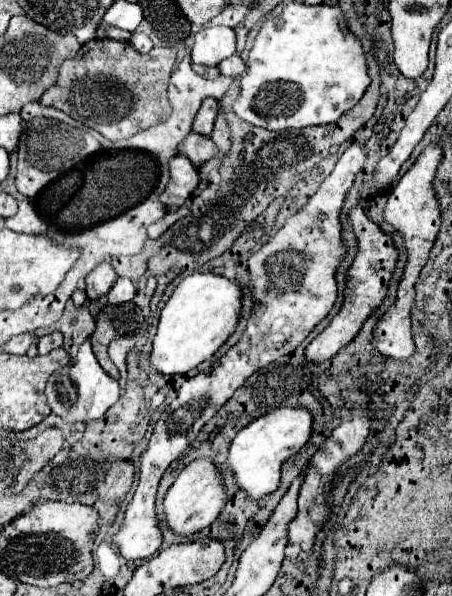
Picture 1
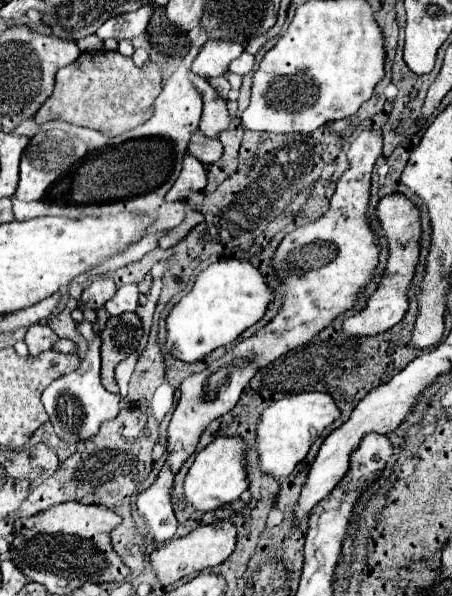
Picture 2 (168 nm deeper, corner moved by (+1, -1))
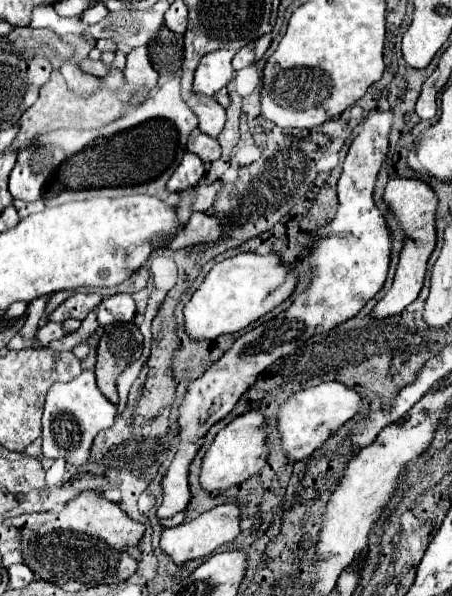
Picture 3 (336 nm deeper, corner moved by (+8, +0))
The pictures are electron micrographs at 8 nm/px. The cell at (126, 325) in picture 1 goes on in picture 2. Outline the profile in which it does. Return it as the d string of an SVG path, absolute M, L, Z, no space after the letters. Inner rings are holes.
M126 312L120 316L108 318L100 340L102 340L102 384L110 392L118 392L118 384L114 380L114 366L132 354L138 348L142 338L142 322L138 314Z

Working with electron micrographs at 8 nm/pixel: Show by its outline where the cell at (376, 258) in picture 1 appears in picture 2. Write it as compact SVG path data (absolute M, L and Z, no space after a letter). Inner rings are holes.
M392 194L392 196L382 198L376 206L376 218L378 218L384 238L388 242L388 260L386 260L386 270L382 274L382 280L380 280L378 288L368 296L364 310L360 310L358 314L354 314L350 318L344 318L342 330L346 336L354 336L354 338L380 334L402 320L404 312L408 310L406 292L408 292L410 280L414 276L414 268L418 262L418 252L420 252L420 246L418 246L420 214L410 200L406 200L402 194Z

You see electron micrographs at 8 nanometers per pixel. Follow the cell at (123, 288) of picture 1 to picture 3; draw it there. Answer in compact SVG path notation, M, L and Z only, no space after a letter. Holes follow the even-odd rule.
M129 293L103 299L97 309L97 321L103 327L111 323L129 323L133 317L135 317L135 301Z

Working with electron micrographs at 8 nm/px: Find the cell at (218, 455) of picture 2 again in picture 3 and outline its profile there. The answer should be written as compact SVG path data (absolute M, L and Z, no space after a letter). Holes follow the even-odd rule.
M251 409L245 415L239 415L237 419L233 419L225 429L219 431L209 451L205 453L203 467L201 467L203 489L209 493L225 491L231 485L239 485L249 477L257 475L269 457L267 437L269 437L269 429L265 423L265 415L259 409Z

